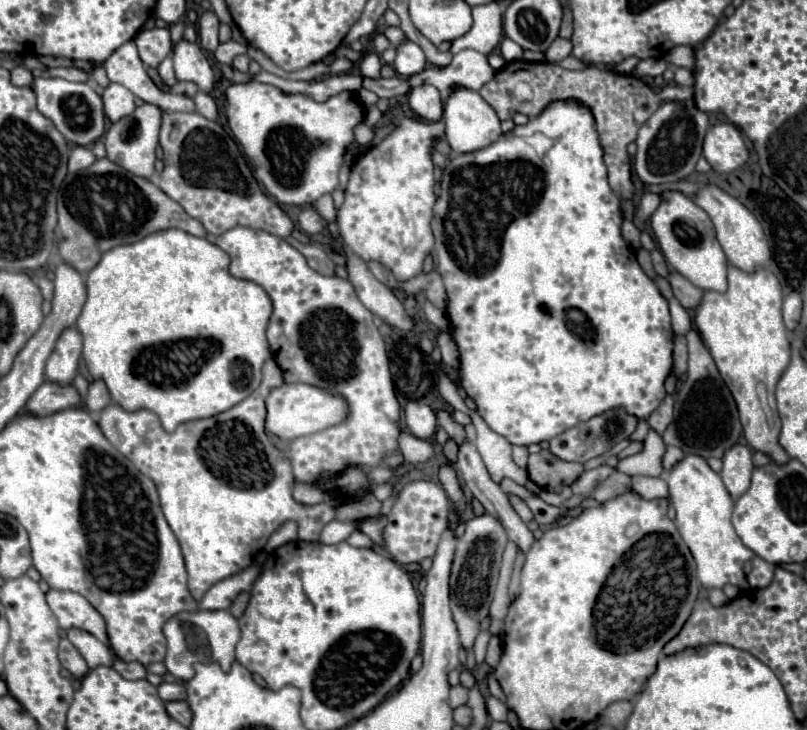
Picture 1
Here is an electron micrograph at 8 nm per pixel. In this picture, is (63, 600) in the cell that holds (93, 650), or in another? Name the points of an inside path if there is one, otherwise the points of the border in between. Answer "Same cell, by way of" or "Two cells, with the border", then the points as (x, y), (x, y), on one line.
Two cells, with the border (65, 632), (71, 628), (84, 629), (84, 631), (88, 631), (88, 633), (91, 633), (102, 643), (109, 646)

